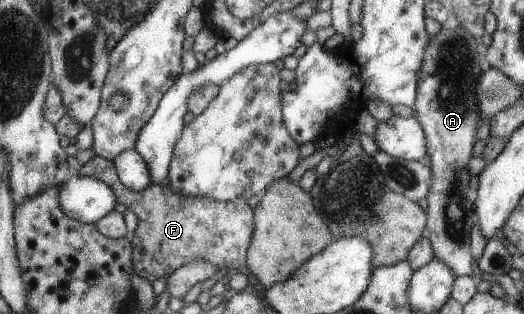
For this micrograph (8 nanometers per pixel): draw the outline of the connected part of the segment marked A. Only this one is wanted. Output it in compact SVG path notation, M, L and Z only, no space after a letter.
M441 27L425 49L417 98L411 107L424 130L431 159L431 185L424 197L427 202L424 235L430 241L433 258L443 260L452 269L454 277L469 276L475 286L484 275L476 262L471 261L471 229L476 222L472 212L475 191L467 191L470 177L467 177L465 163L471 157L475 127L479 125L474 91L481 69L485 69L485 65L479 63L475 38L465 31Z

